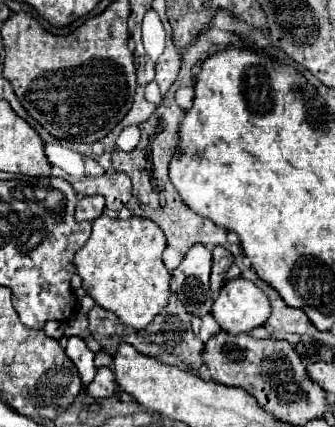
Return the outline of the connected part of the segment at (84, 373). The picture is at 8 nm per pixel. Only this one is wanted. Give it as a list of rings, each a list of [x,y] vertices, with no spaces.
[[[71,336],[71,338],[69,338],[65,352],[67,352],[67,356],[73,360],[73,364],[77,366],[79,376],[81,376],[81,380],[83,380],[83,386],[87,386],[87,384],[93,380],[95,372],[97,372],[95,366],[93,366],[93,356],[95,356],[95,354],[87,348],[85,340],[79,338],[79,336]]]

